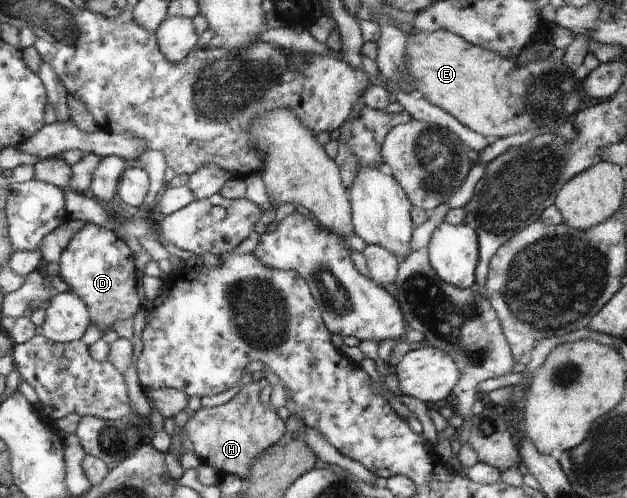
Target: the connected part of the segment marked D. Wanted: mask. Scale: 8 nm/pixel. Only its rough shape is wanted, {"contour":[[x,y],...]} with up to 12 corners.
{"contour":[[86,222],[59,277],[103,333],[140,309],[134,255]]}

